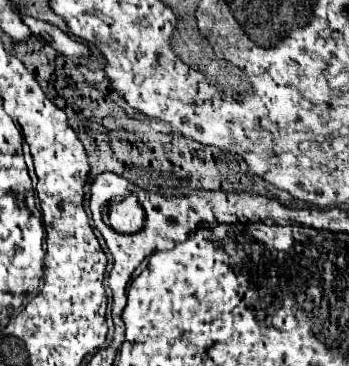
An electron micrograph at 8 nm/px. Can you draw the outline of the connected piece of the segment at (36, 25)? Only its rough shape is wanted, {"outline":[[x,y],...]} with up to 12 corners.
{"outline":[[21,16],[31,34],[69,58],[89,56],[83,42],[57,26]]}

